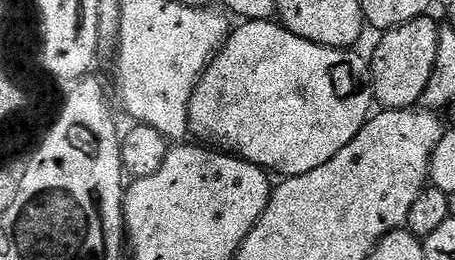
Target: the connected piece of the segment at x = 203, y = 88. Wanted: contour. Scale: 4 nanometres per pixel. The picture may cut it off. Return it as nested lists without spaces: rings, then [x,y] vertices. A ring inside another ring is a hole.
[[[241,21],[240,27],[233,29],[223,46],[213,56],[212,63],[204,69],[196,82],[194,92],[190,96],[188,105],[188,128],[191,137],[196,137],[197,141],[208,146],[216,147],[221,151],[231,153],[239,158],[244,158],[256,166],[260,166],[271,173],[278,173],[281,177],[292,177],[294,175],[305,175],[306,172],[313,171],[321,164],[326,164],[327,160],[336,156],[363,128],[374,110],[373,93],[370,89],[372,85],[372,72],[370,62],[367,57],[356,54],[355,49],[336,50],[333,47],[324,47],[322,44],[303,39],[288,31],[279,21]]]

